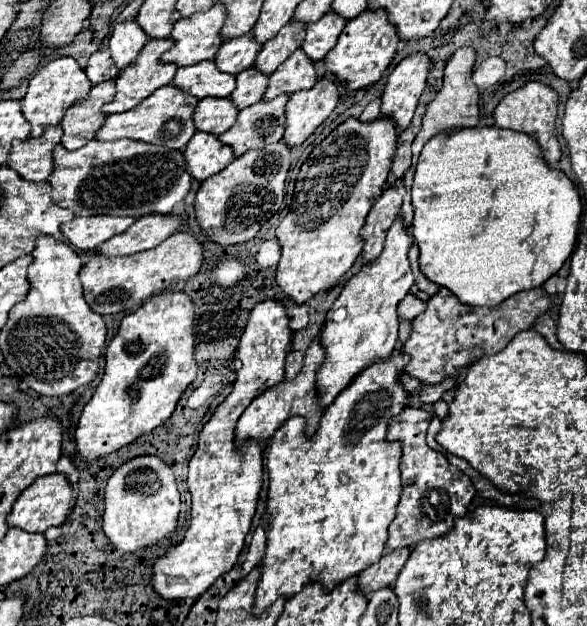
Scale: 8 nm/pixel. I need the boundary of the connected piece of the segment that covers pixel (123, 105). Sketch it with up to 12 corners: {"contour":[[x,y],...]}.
{"contour":[[171,38],[147,40],[137,60],[119,70],[117,94],[103,114],[135,108],[171,84],[175,64],[159,58]]}

